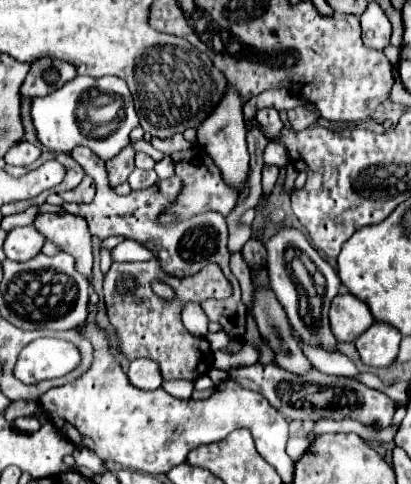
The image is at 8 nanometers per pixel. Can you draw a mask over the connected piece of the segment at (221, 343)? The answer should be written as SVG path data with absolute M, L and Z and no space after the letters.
M221 330L215 333L208 333L206 336L207 341L210 344L211 351L221 350L222 347L226 347L228 345L228 337L226 337L226 333Z

